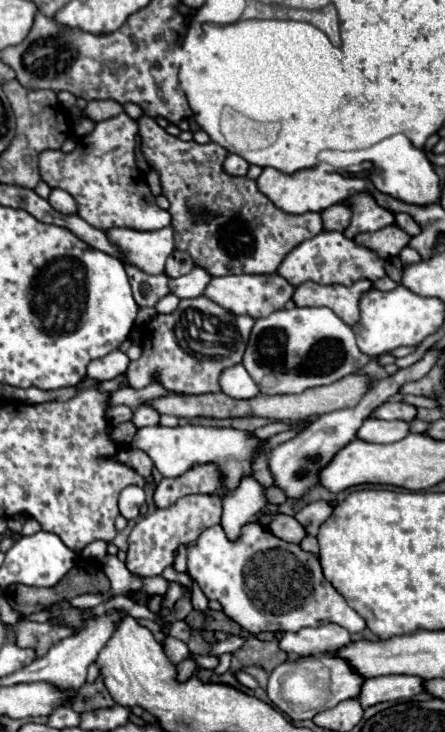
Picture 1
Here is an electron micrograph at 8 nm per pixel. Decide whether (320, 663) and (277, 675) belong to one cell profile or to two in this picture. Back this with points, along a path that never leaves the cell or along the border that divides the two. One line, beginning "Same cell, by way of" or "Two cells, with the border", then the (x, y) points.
Same cell, by way of (298, 667)

